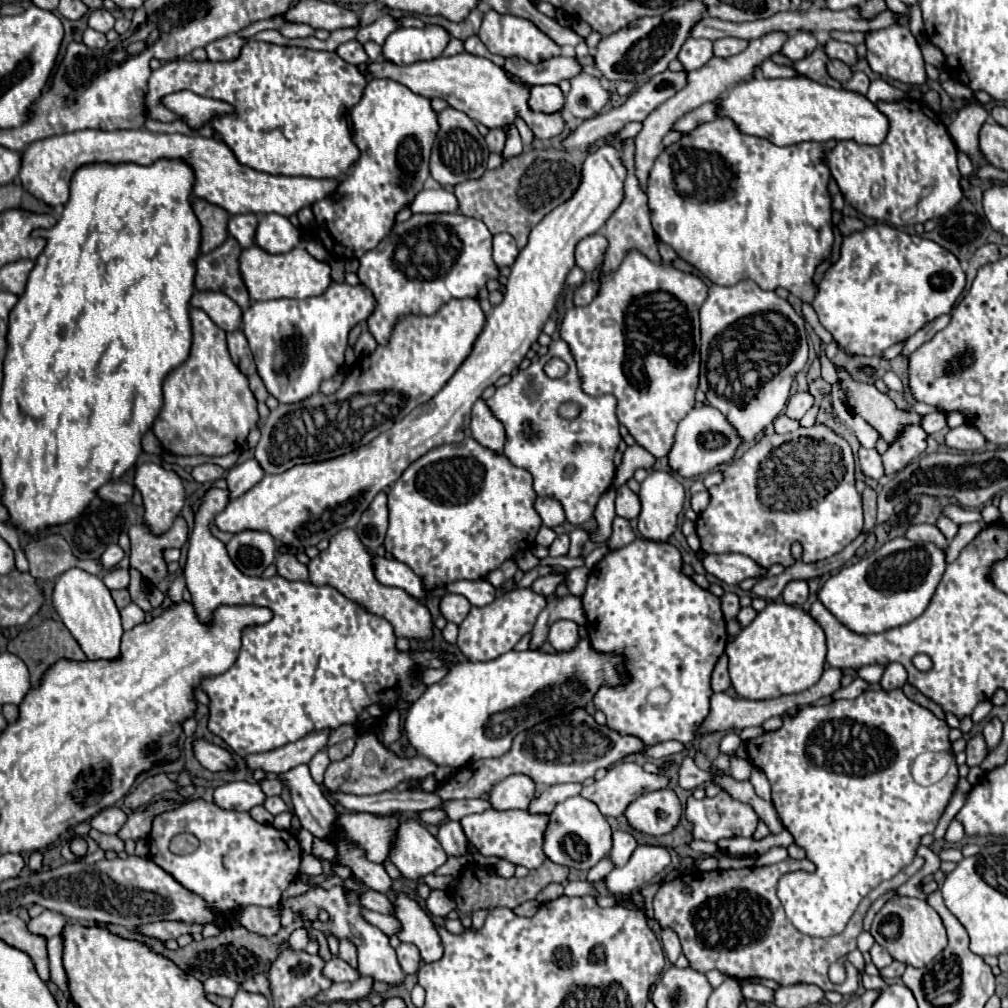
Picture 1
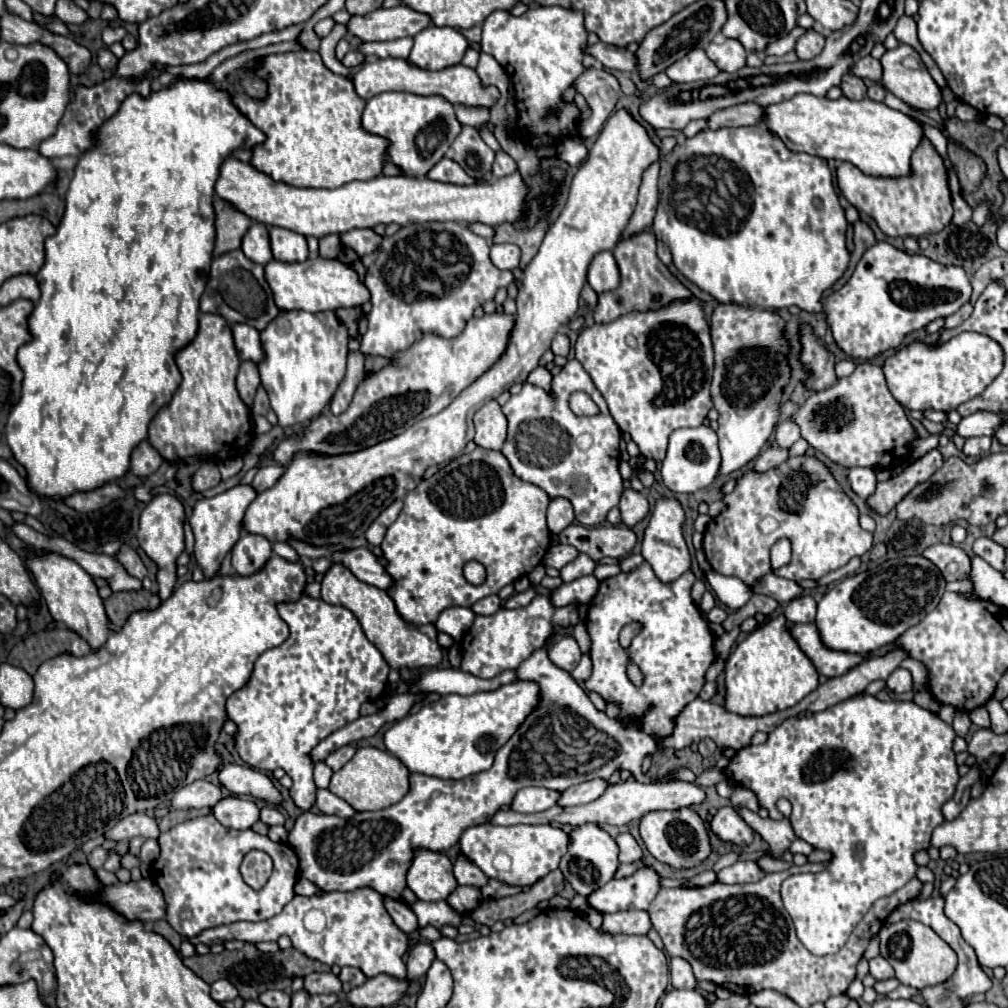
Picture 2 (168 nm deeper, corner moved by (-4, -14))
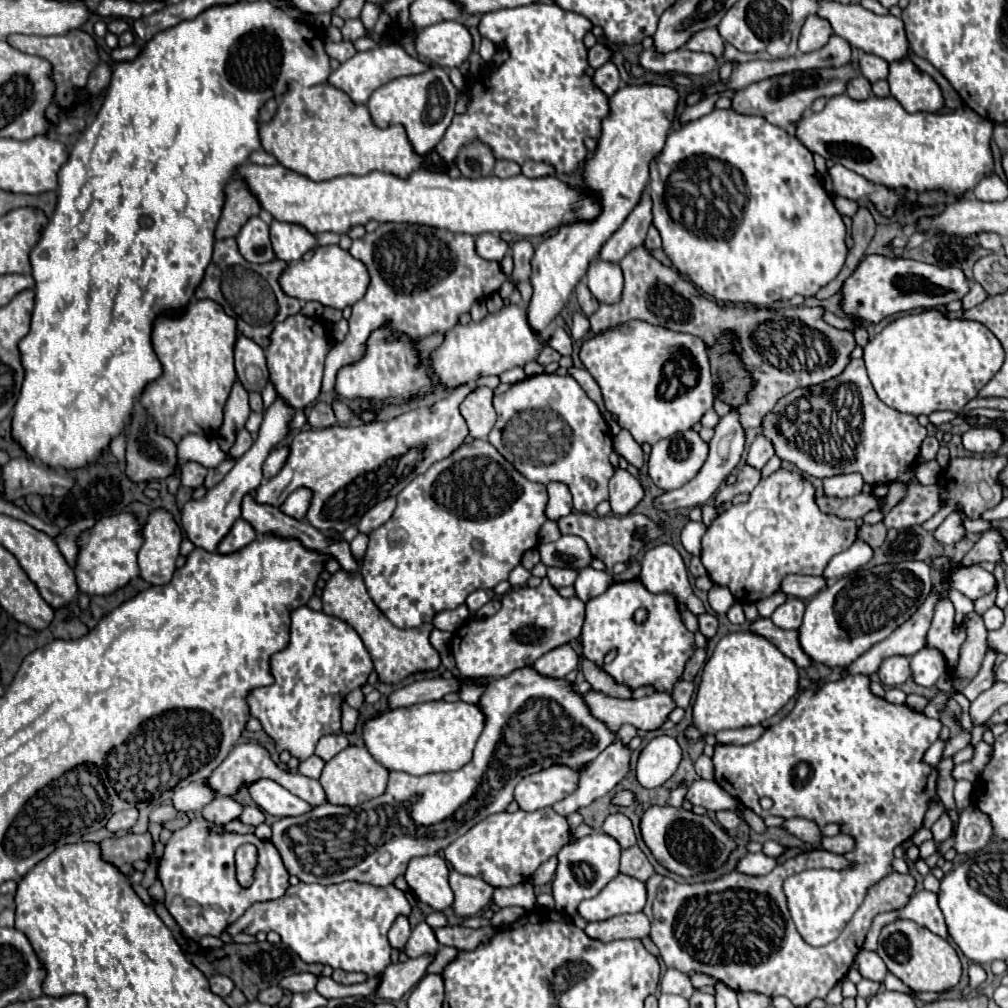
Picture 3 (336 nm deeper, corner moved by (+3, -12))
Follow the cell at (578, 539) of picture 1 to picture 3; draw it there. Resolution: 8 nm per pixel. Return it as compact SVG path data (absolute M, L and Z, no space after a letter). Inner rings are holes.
M548 567L548 579L554 587L562 585L574 585L578 571L576 569L558 569L558 567Z

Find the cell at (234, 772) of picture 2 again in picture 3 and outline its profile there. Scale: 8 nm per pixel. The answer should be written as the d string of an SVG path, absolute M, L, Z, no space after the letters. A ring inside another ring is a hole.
M270 779L254 781L254 785L246 785L246 789L248 789L252 801L262 811L276 815L276 817L302 815L312 809L306 801L292 795L288 789L284 789L282 785L278 785L276 781L270 781Z

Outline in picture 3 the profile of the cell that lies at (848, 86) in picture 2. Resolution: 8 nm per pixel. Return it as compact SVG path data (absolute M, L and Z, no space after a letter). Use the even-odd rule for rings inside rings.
M856 75L854 79L848 81L848 87L846 87L846 93L852 97L852 99L868 99L870 97L870 81L866 81L866 77L862 75Z

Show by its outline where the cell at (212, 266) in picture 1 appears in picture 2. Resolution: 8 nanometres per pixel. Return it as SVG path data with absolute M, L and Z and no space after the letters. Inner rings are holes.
M241 249L229 251L229 253L213 259L207 291L201 297L201 311L223 315L231 325L233 323L251 325L257 331L263 331L281 313L281 309L275 305L271 289L265 281L265 267L249 261Z

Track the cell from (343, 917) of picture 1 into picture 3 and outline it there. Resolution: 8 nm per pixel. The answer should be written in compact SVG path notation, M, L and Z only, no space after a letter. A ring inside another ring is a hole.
M346 881L340 885L322 887L322 885L298 883L296 887L288 887L284 897L280 897L280 899L266 901L266 903L254 903L240 917L240 923L236 921L234 925L230 925L230 929L226 929L226 933L236 935L240 931L240 933L256 935L260 931L264 931L264 933L276 931L282 937L282 943L286 943L294 953L298 953L298 957L304 963L322 963L322 965L330 965L334 969L360 971L360 973L366 973L368 977L376 977L392 963L392 959L390 959L392 947L388 941L388 931L390 931L394 919L398 915L410 915L410 911L412 911L412 907L410 907L406 895L400 889L396 889L394 885L374 887L374 885L366 885L366 883Z

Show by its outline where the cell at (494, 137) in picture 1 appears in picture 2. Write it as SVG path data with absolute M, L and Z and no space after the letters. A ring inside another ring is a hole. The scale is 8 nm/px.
M505 151L497 153L495 163L493 163L493 175L495 177L505 177L505 175L511 175L513 171L517 171L517 163Z

